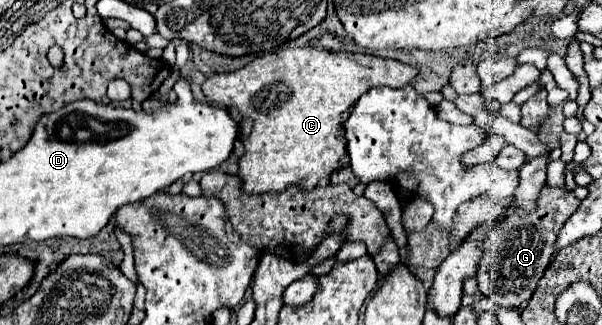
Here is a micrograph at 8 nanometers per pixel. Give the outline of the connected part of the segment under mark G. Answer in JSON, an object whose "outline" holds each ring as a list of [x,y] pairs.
{"outline":[[[543,187],[537,211],[533,215],[521,215],[521,211],[515,211],[505,219],[505,223],[499,223],[499,227],[491,227],[491,243],[489,239],[485,241],[485,255],[477,273],[481,293],[495,301],[499,307],[519,309],[523,301],[531,299],[533,289],[537,287],[543,271],[553,257],[553,243],[557,231],[565,225],[569,215],[577,211],[579,203],[581,201],[567,189]]]}

